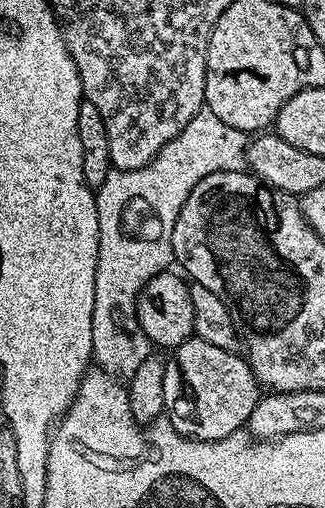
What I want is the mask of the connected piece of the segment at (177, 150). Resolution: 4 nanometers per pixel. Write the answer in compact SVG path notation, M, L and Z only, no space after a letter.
M203 109L148 165L131 171L111 169L104 185L97 188L98 268L92 349L93 362L101 370L115 377L129 377L152 355L151 341L138 320L138 295L148 280L171 266L172 229L188 193L212 173L243 170L247 146L247 132L224 125L216 113Z

